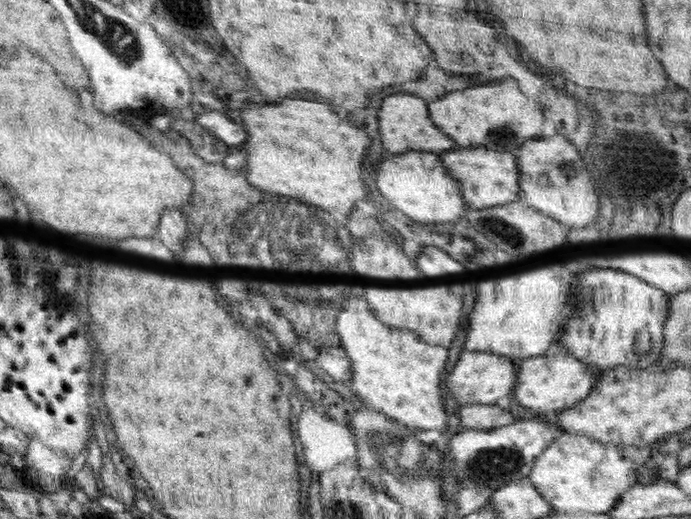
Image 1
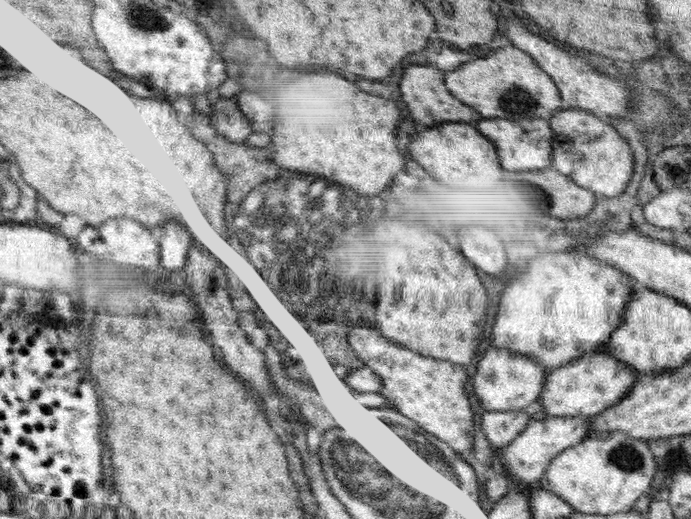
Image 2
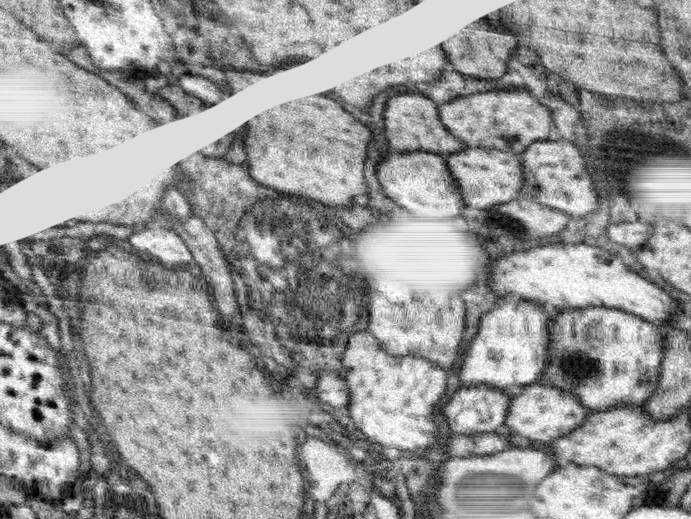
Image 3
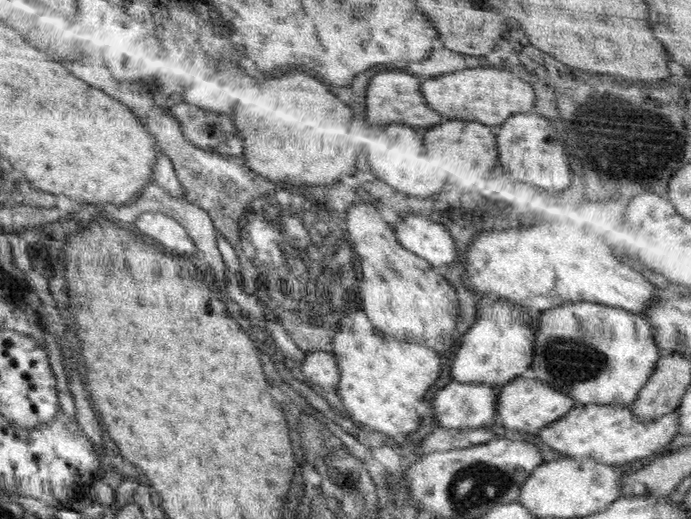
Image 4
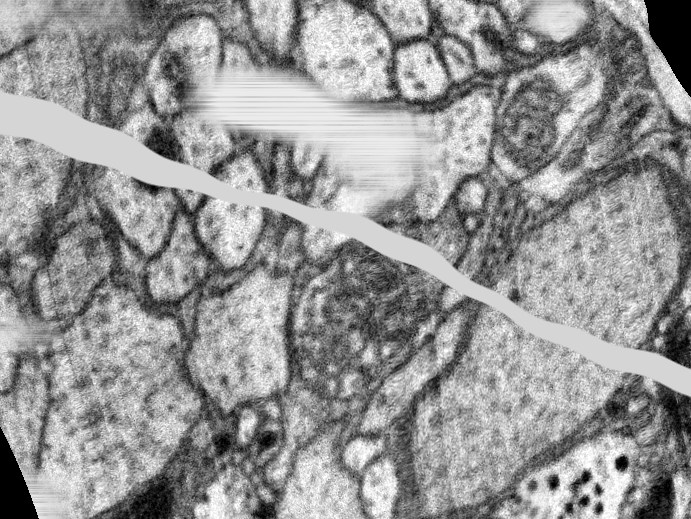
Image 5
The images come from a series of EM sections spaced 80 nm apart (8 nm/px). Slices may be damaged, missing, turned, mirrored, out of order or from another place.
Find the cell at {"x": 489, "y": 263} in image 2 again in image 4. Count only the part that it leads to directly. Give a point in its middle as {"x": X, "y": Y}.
{"x": 430, "y": 240}

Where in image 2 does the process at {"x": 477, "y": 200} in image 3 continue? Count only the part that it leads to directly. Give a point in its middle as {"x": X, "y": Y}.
{"x": 522, "y": 146}

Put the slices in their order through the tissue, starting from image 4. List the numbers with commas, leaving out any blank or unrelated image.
4, 3, 1, 5, 2

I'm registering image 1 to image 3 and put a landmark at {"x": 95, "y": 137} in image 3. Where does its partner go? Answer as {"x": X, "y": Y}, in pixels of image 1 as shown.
{"x": 106, "y": 185}

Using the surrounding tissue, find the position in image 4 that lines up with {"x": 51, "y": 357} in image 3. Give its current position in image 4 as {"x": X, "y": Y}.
{"x": 55, "y": 356}

